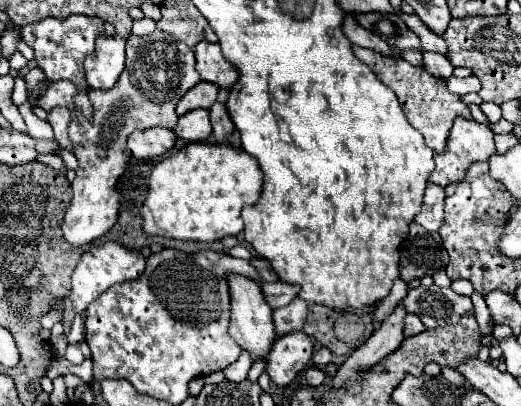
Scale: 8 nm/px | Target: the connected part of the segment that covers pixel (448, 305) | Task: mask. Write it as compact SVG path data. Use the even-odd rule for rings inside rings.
M411 288L409 294L401 300L407 312L417 314L425 328L439 328L447 324L457 324L459 318L473 310L471 298L459 296L449 288Z

